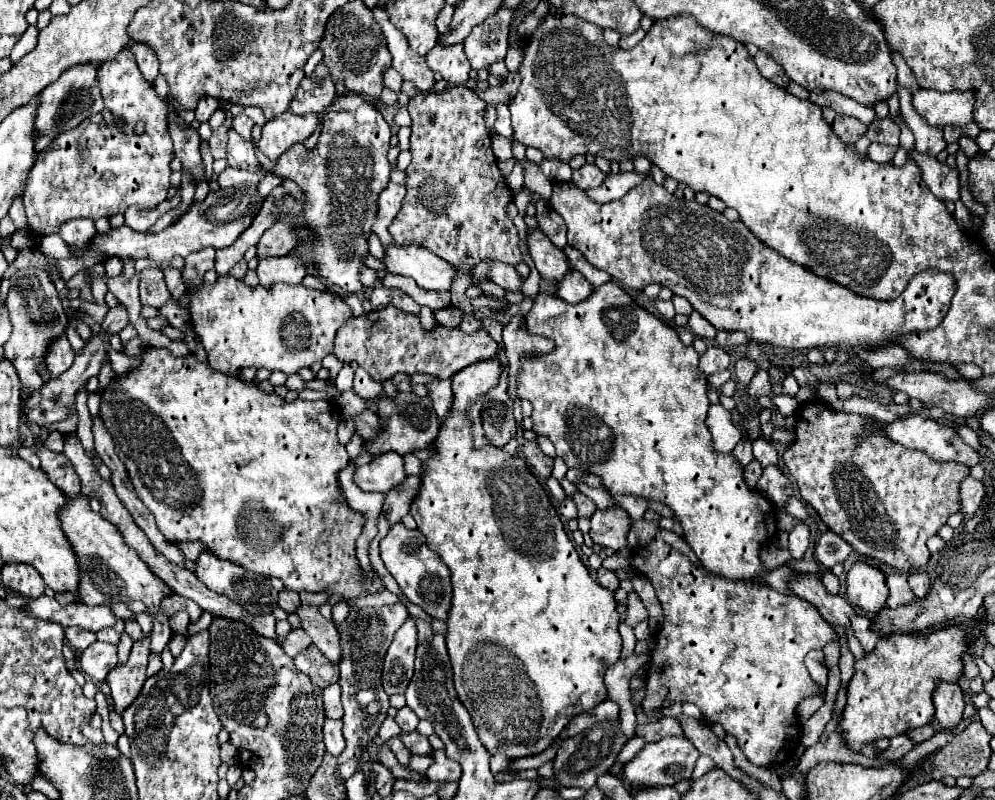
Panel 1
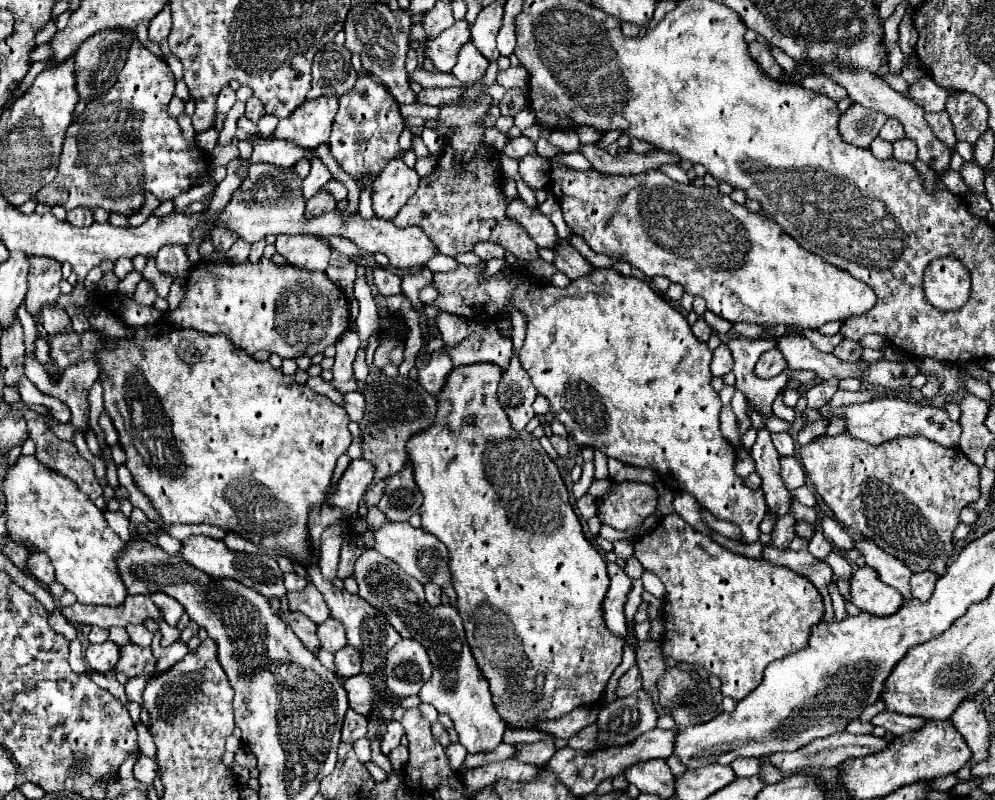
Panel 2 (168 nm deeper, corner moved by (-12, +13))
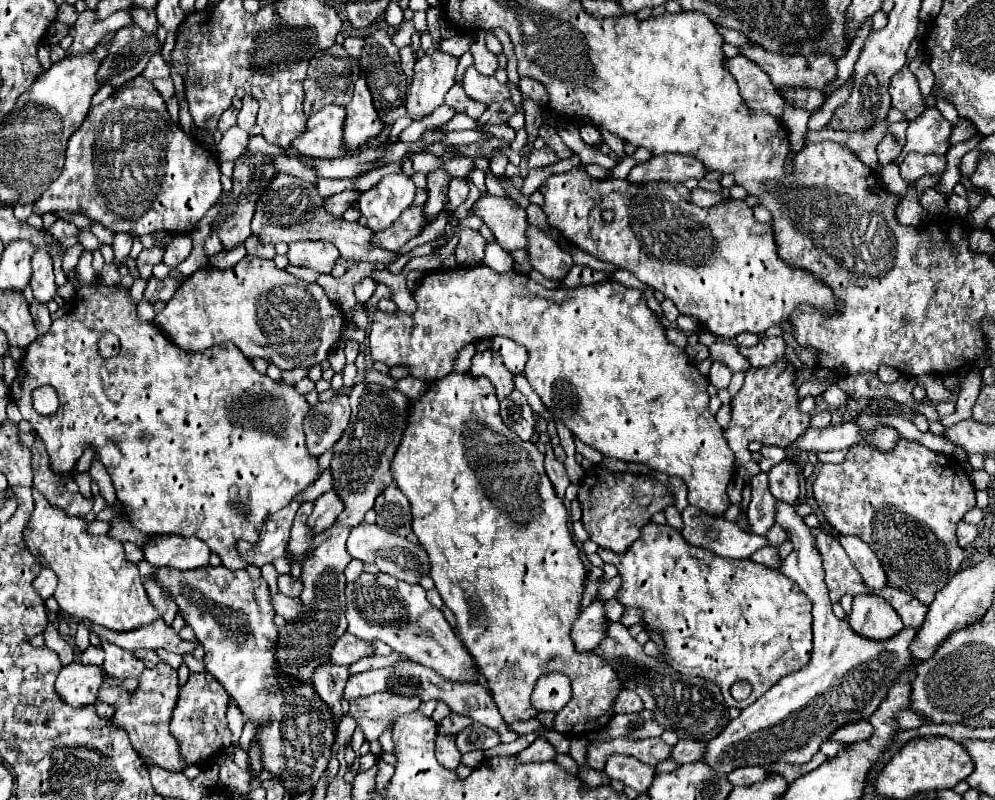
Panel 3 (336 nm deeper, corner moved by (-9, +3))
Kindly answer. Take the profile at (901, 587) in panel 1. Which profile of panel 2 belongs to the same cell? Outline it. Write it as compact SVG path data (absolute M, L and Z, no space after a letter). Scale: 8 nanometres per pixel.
M854 536L854 542L856 542L856 550L866 558L866 564L876 568L882 582L894 586L906 600L910 600L912 570L908 570L908 566L904 562L900 562L898 558L886 554L884 550L880 550L876 544L872 544L866 538Z

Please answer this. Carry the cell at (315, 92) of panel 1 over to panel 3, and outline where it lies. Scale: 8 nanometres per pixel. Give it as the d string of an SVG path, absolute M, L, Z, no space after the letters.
M333 44L329 50L325 50L323 56L311 58L309 68L307 68L307 78L305 78L305 114L311 116L325 108L327 104L337 104L337 106L347 106L353 94L353 86L359 78L359 60L351 58L343 46Z

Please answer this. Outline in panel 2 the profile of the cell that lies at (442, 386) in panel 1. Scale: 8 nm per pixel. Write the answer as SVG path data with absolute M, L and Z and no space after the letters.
M438 350L432 354L430 362L418 370L418 382L424 386L424 390L428 390L430 394L440 394L446 386L448 374L452 372L452 360L448 358L448 354L444 354L444 350Z

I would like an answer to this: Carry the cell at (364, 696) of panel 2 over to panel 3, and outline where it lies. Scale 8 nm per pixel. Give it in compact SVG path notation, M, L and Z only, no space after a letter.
M381 692L365 698L351 700L349 714L357 720L357 726L365 732L365 740L377 740L381 732L405 712L415 712L421 704L417 696L401 696L393 692Z

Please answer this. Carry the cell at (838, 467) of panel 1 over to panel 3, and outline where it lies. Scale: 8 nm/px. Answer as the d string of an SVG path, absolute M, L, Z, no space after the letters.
M899 438L887 452L875 446L853 446L843 464L821 466L819 474L813 478L813 492L827 522L839 534L859 536L873 546L883 564L889 586L913 594L921 604L929 606L935 594L959 572L965 554L957 544L955 528L965 512L975 508L975 488L957 458L935 454L923 444L907 438Z

